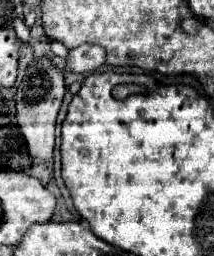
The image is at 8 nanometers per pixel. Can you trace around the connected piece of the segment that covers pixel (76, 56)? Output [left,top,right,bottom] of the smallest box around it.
[63,44,105,74]

